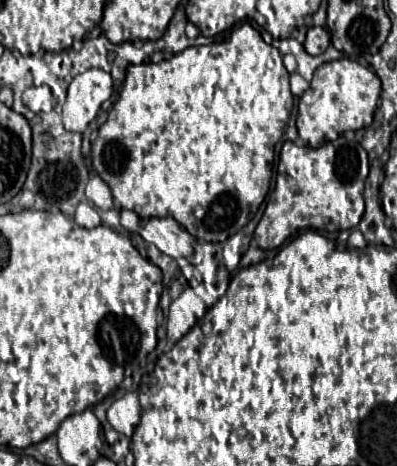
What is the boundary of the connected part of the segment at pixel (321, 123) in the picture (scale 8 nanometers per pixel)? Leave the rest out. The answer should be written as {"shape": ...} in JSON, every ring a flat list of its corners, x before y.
{"shape":[[349,58,321,64,313,74,309,90,299,100,296,120,299,138,305,146,317,148,325,142,335,140,347,130,359,130,369,126,373,122,380,94,381,80,371,68,361,66,359,62]]}

